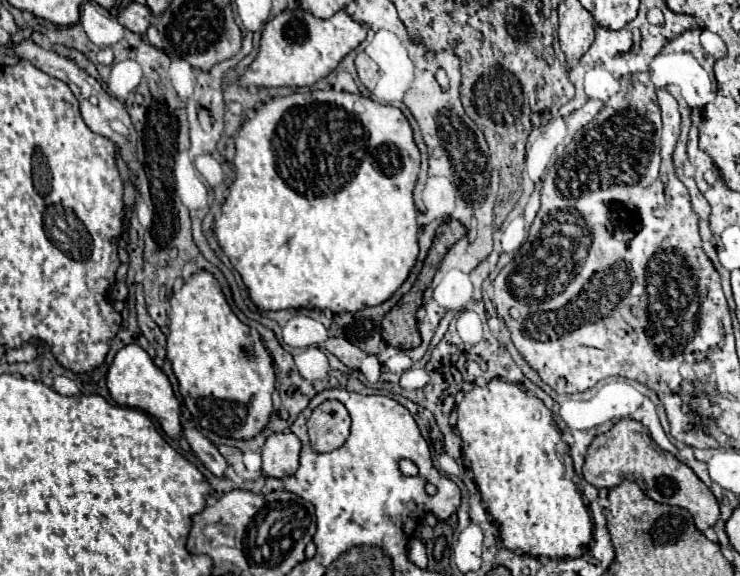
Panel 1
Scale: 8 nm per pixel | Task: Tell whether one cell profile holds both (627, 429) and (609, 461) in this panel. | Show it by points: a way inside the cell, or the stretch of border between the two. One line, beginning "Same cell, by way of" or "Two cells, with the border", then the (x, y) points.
Same cell, by way of (613, 447)

